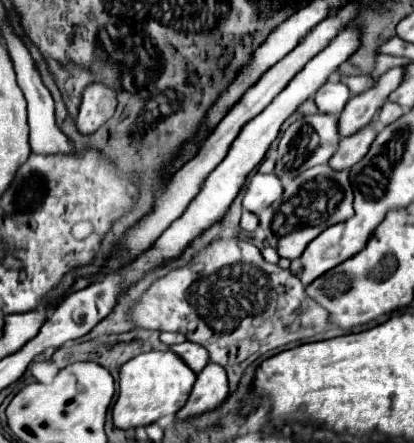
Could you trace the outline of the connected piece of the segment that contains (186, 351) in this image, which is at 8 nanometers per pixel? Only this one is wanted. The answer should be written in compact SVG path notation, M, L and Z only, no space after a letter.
M185 341L185 343L173 345L171 349L173 349L181 359L185 359L189 365L193 365L193 371L195 371L195 373L199 373L199 371L209 363L209 351L207 351L203 345Z

